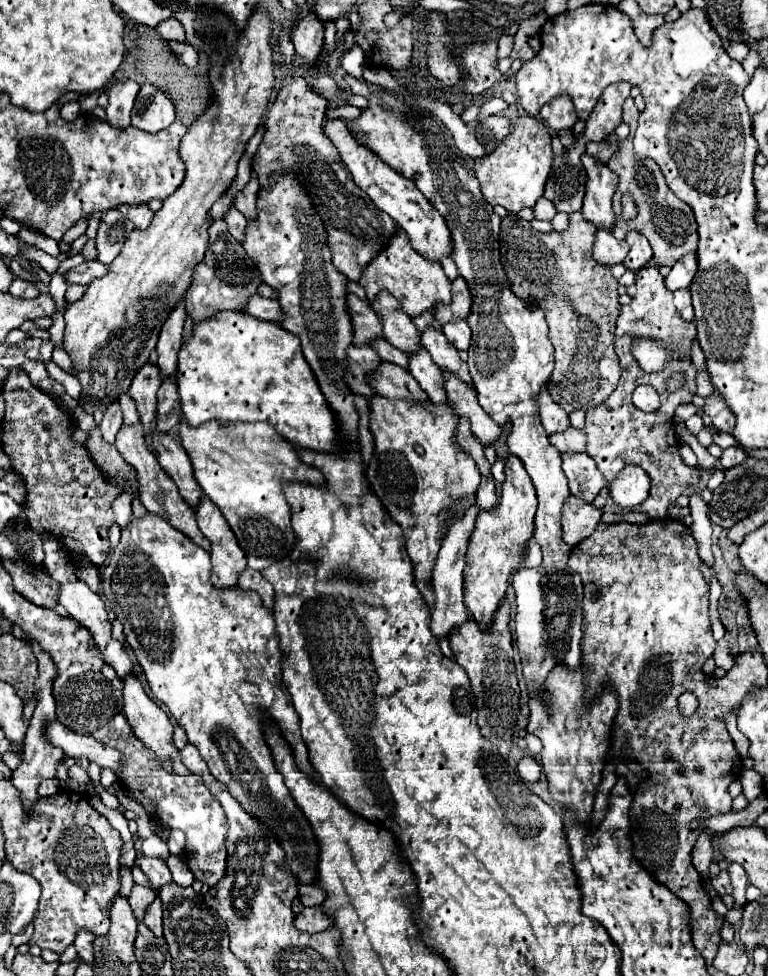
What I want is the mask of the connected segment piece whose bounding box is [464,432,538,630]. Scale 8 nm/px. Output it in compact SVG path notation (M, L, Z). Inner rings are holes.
M504 432L502 438L494 444L498 458L502 458L506 464L506 482L502 484L500 504L490 512L478 514L476 530L472 532L472 540L468 546L468 568L464 568L464 604L470 612L470 618L482 630L490 628L494 614L506 598L510 576L520 568L526 542L532 538L534 532L534 514L538 506L532 480L528 472L524 472L522 462L508 452L506 436L508 432Z

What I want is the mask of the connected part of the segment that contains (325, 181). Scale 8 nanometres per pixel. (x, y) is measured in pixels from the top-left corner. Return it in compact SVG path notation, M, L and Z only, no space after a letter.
M304 78L286 80L276 102L268 108L266 134L254 156L254 170L260 176L260 186L268 184L268 174L282 174L284 170L294 170L306 182L312 202L324 218L334 266L352 282L358 282L370 260L388 246L388 240L396 234L398 226L388 214L376 208L366 192L354 184L338 150L328 136L322 134L324 114L326 100L310 94Z

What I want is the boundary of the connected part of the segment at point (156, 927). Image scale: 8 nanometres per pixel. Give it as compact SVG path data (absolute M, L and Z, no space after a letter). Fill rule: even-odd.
M156 898L156 900L148 906L144 924L154 932L156 938L162 936L162 900L160 900L160 898Z

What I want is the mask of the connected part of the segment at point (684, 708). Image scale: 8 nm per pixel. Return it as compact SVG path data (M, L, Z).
M690 692L682 694L678 702L680 702L680 712L682 712L684 716L694 714L694 712L696 712L696 708L698 708L698 700L696 700L696 696L694 696L694 694L690 694Z

